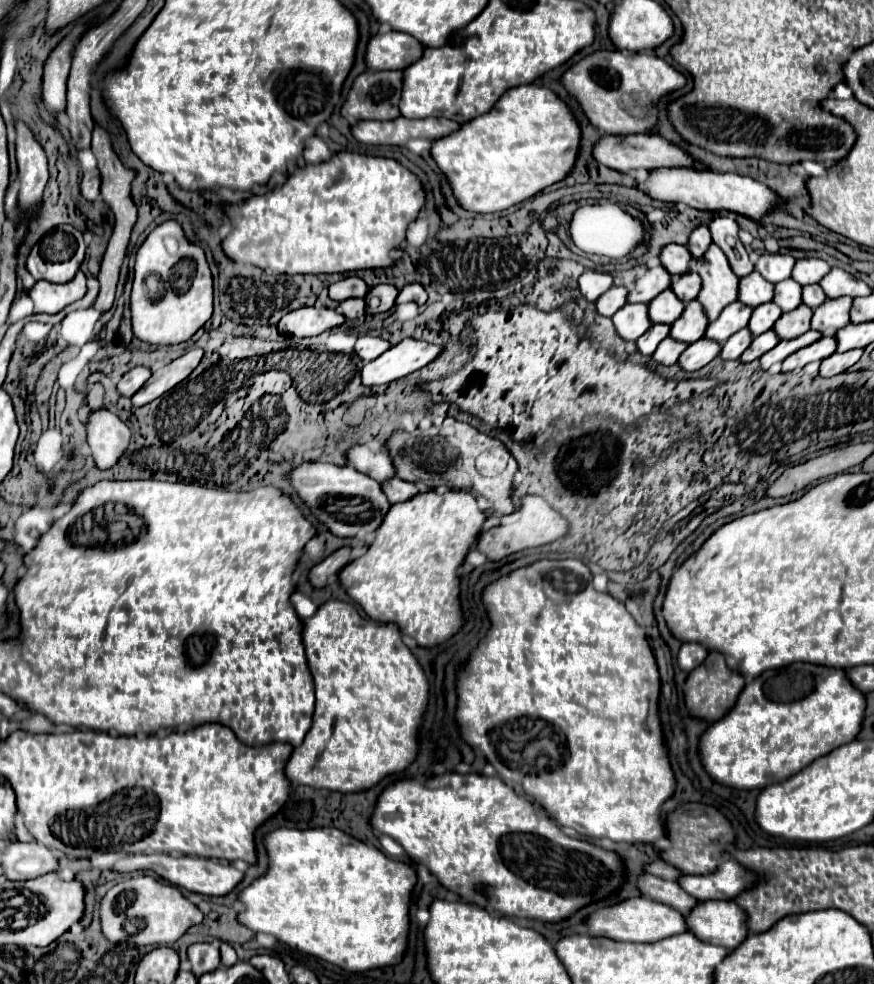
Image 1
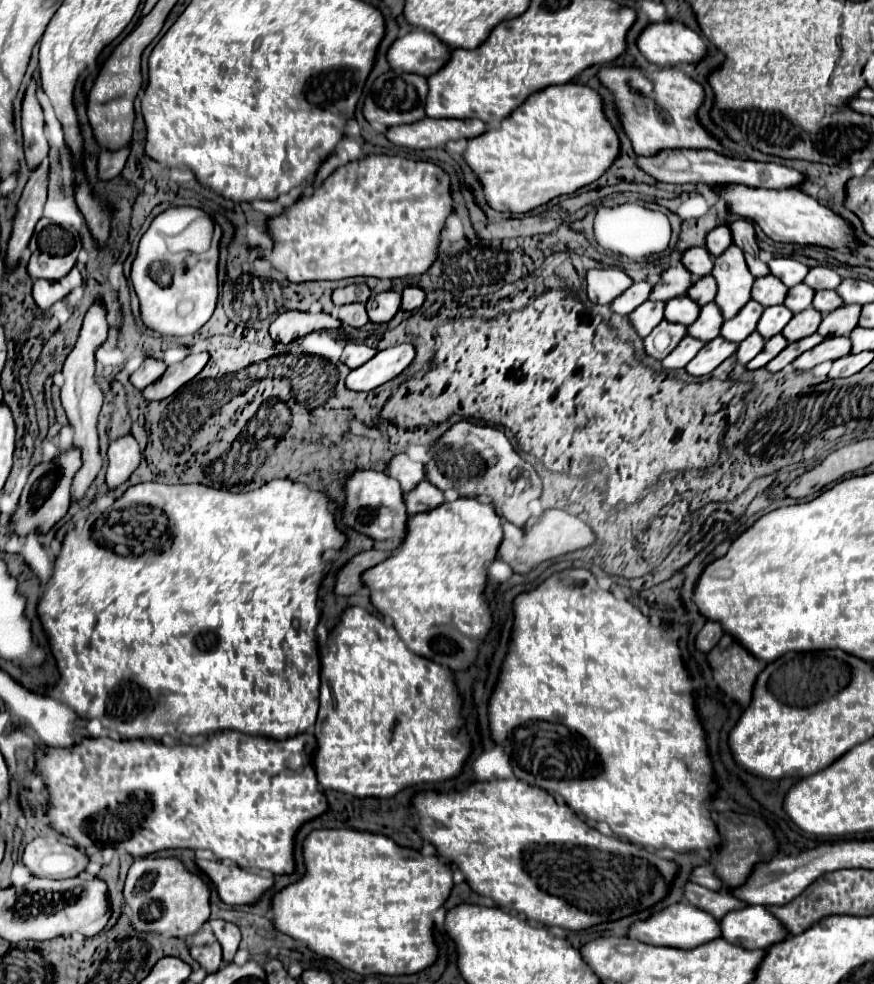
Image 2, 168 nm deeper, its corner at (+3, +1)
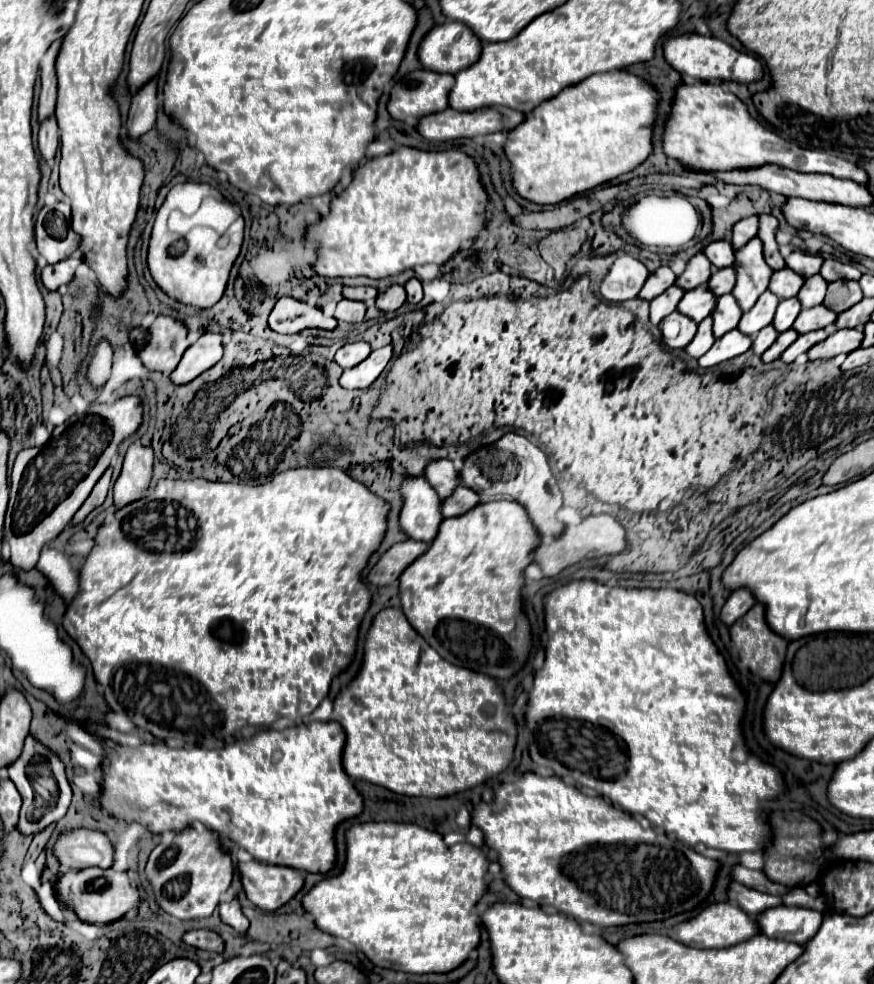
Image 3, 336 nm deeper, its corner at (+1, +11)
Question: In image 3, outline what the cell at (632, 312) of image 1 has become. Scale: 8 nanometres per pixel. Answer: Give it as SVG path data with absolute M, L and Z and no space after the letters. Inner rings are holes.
M673 285L665 293L661 293L659 297L655 297L651 301L651 323L659 325L663 317L671 315L677 309L677 305L679 305L679 301L681 301L683 295L685 295L685 289Z

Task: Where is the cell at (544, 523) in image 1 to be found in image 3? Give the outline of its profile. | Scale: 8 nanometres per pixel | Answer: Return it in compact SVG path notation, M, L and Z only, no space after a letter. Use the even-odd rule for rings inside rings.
M591 515L581 525L569 525L559 539L555 539L551 545L539 545L535 551L535 561L541 565L543 573L547 577L559 575L563 569L589 559L589 557L601 557L601 555L617 555L629 547L625 527L611 515Z

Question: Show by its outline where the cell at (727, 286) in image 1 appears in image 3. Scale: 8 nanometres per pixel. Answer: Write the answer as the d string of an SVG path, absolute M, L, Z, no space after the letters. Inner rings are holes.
M751 239L743 249L737 253L745 253L745 265L735 263L737 271L737 285L733 289L733 297L741 305L743 311L749 311L761 293L767 291L769 279L773 275L773 269L763 259L763 245L761 239Z

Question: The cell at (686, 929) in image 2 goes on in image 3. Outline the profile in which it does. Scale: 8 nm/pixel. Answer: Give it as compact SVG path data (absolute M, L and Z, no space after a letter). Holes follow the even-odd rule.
M717 903L717 905L709 905L707 909L703 909L695 919L685 921L681 925L677 925L677 937L681 943L689 945L689 947L707 947L707 949L723 949L727 945L737 945L737 941L747 941L749 937L759 935L759 925L757 921L747 915L741 907L733 905L733 903Z

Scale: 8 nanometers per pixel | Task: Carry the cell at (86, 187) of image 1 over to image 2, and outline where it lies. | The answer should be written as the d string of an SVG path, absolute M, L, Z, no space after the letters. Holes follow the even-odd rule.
M129 147L123 151L99 151L99 159L97 159L97 177L101 181L109 181L113 177L119 175L119 171L123 169L125 161L129 155Z

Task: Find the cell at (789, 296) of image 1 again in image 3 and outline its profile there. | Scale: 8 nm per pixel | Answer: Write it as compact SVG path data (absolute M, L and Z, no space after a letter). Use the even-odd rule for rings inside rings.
M815 275L815 277L805 279L805 285L801 287L797 299L801 301L803 309L809 309L809 307L815 307L815 305L823 303L825 291L827 291L827 281L821 275Z

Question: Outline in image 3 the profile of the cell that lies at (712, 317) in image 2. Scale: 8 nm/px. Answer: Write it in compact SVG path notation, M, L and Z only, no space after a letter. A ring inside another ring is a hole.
M721 295L717 299L717 307L713 311L713 333L715 337L723 337L727 331L735 329L743 311L739 303L731 295Z

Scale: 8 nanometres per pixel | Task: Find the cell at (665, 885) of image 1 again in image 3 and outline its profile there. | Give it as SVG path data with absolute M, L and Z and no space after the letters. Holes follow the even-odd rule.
M733 883L731 885L731 889L729 889L729 901L731 903L739 903L739 907L745 909L749 915L757 915L757 913L763 913L763 911L767 911L771 907L783 905L783 901L779 897L761 893L757 889L745 887L741 883Z

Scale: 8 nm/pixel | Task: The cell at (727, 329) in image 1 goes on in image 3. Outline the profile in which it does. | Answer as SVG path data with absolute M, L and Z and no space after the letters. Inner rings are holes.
M771 291L763 293L763 295L759 297L759 301L755 303L755 307L753 307L751 311L743 313L737 329L739 329L741 333L745 333L745 335L751 335L751 337L757 335L763 327L771 325L779 301L781 301L781 299L779 299L775 293L771 293Z

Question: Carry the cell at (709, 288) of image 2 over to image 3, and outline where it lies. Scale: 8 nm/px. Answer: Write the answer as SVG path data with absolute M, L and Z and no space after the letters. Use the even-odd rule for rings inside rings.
M725 267L725 269L717 269L715 273L713 273L713 277L709 279L709 289L717 295L717 297L721 297L721 295L725 295L725 293L731 293L733 291L733 285L737 283L737 275L735 275L735 269L733 267Z

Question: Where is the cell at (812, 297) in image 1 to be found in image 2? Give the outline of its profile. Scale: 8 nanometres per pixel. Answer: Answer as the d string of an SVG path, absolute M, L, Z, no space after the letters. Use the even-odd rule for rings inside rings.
M815 291L815 297L813 297L813 307L819 311L819 313L829 313L837 307L841 307L843 301L839 299L839 295L835 291Z

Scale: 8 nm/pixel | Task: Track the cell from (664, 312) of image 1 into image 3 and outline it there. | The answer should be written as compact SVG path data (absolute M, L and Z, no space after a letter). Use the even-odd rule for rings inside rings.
M701 285L701 287L685 293L677 311L691 317L695 323L701 323L705 317L709 317L713 313L715 303L717 303L717 297L709 291L707 285Z

